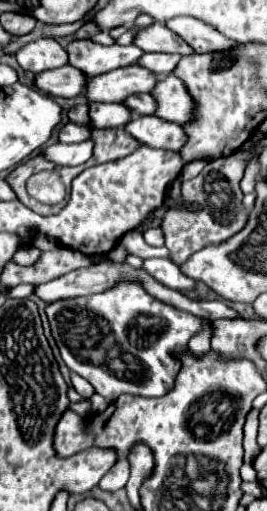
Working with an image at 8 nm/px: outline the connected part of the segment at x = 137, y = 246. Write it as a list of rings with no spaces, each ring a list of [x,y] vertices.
[[[129,232],[121,238],[121,244],[131,252],[131,254],[137,254],[141,258],[169,258],[169,250],[165,246],[161,248],[153,248],[153,246],[147,246],[145,240],[141,238],[141,232]]]

